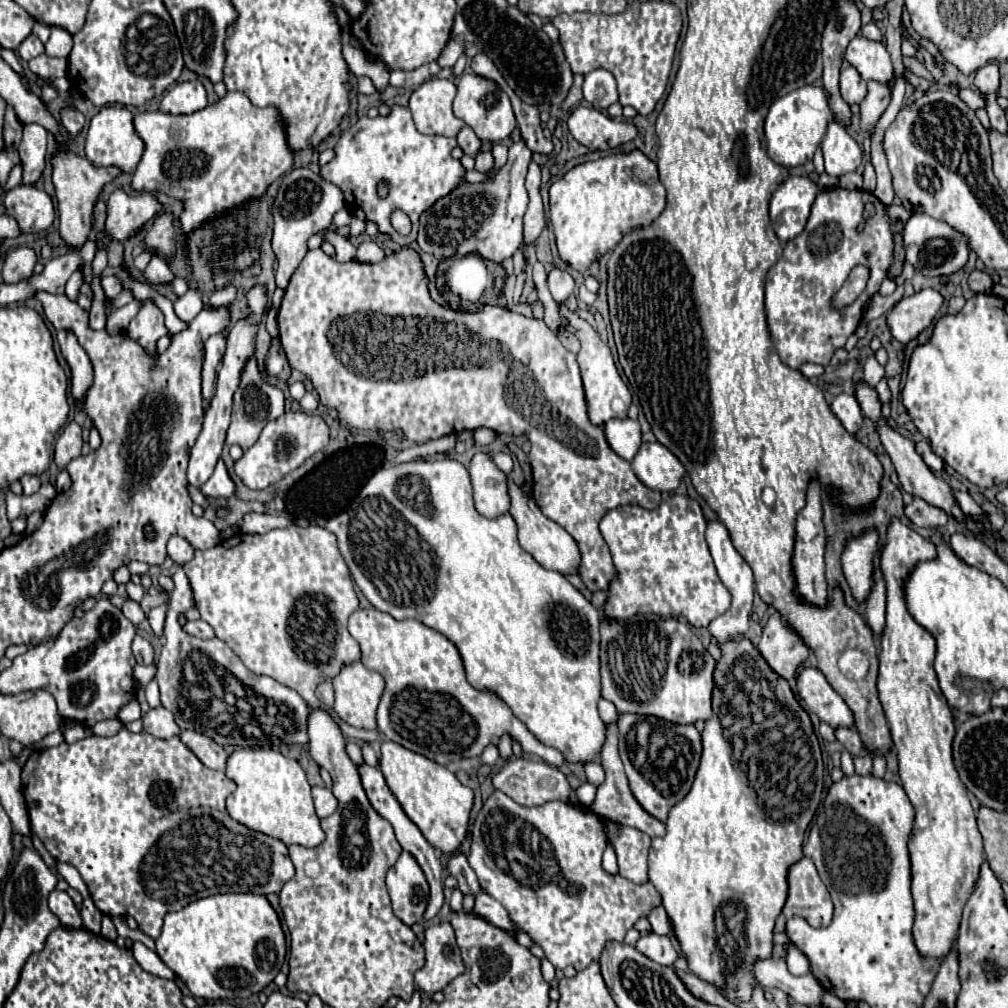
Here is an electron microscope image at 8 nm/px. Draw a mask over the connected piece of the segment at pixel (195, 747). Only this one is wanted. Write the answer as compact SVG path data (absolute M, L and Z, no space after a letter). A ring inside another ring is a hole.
M181 731L179 739L197 755L197 759L209 767L209 769L225 769L227 753L221 745L217 745L207 735L201 735L197 731Z

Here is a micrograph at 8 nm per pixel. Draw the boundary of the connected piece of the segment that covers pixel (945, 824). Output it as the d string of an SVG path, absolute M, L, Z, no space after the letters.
M897 519L891 521L887 531L887 543L881 549L881 571L887 585L887 623L879 637L879 701L883 705L885 717L891 727L893 745L899 759L899 777L903 781L903 789L909 797L909 801L915 807L915 825L909 837L909 857L911 857L911 891L915 901L915 925L913 925L913 939L915 947L925 959L945 959L949 951L953 949L957 941L961 911L969 899L969 895L975 891L981 865L985 863L985 851L983 851L983 839L975 823L975 811L969 803L967 789L959 779L959 773L955 769L953 757L951 757L951 743L955 737L955 723L949 705L945 703L945 697L941 695L937 675L933 669L935 661L935 639L933 635L921 627L909 613L905 605L905 593L903 585L909 577L909 573L915 569L921 561L933 561L937 559L937 547L929 539L923 539L913 529L905 527Z

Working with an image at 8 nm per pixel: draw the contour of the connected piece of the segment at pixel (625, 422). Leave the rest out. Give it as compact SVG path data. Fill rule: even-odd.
M609 419L605 425L605 437L609 447L623 459L631 461L641 445L641 429L635 419Z

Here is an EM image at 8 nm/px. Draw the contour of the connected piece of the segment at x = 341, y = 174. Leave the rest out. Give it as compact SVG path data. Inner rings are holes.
M395 105L387 117L361 117L355 125L343 131L339 143L335 145L335 159L321 167L321 177L341 187L345 205L353 217L375 221L379 231L387 233L395 243L411 245L417 239L419 215L461 183L465 169L457 159L451 157L453 147L457 147L453 137L419 133L411 111ZM379 179L389 181L387 199L379 199L377 195ZM395 209L407 211L413 223L413 231L407 237L401 237L391 227L389 217Z

